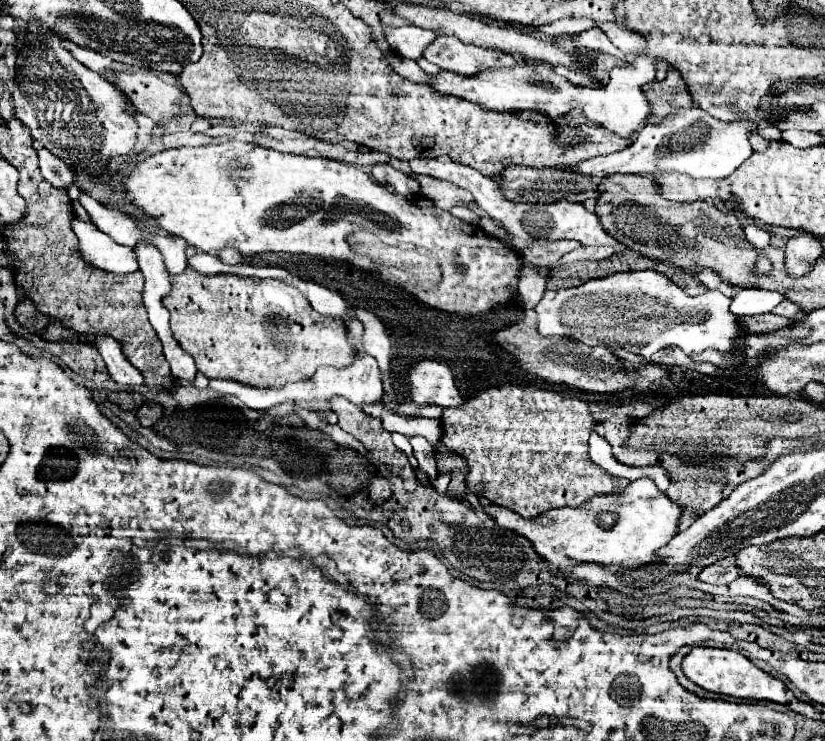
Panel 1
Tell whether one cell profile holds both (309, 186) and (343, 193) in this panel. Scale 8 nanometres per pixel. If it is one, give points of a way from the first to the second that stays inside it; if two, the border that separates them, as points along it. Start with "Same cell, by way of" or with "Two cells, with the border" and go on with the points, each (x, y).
Same cell, by way of (343, 189)

